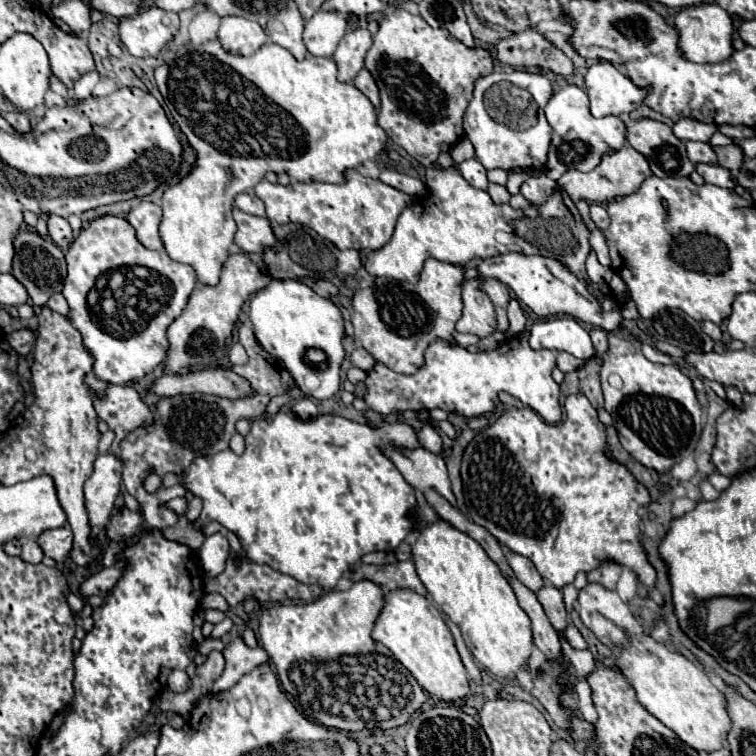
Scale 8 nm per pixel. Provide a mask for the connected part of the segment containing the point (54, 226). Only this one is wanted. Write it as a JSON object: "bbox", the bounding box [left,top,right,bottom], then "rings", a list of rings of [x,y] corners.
{"bbox":[47,216,73,250],"rings":[[[55,216],[55,218],[47,220],[47,226],[49,226],[49,236],[53,238],[53,242],[61,250],[67,250],[69,244],[73,242],[73,230],[71,230],[69,222],[65,218],[61,218],[61,216]]]}

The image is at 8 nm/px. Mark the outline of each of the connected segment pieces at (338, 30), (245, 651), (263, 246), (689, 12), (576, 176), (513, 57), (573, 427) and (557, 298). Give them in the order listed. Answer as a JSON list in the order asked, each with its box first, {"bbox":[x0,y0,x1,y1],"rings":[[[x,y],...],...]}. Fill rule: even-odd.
[{"bbox":[305,10,347,58],"rings":[[[319,10],[313,18],[305,22],[305,46],[313,56],[331,58],[339,40],[347,30],[347,22],[337,12],[323,12]]]},{"bbox":[196,636,269,692],"rings":[[[237,636],[229,642],[223,642],[223,640],[215,640],[215,638],[205,639],[201,646],[196,647],[197,654],[205,653],[207,649],[213,649],[223,652],[227,664],[225,664],[225,670],[221,674],[221,678],[213,684],[213,692],[221,692],[221,690],[229,690],[233,688],[249,670],[269,662],[269,656],[263,648],[247,648],[243,638]]]},{"bbox":[233,208,275,254],"rings":[[[233,208],[233,218],[237,222],[235,244],[243,252],[261,254],[263,250],[267,250],[275,244],[275,236],[273,236],[273,230],[271,230],[267,218],[251,216],[251,214],[245,214],[237,208]]]},{"bbox":[673,4,733,62],"rings":[[[699,4],[681,10],[673,20],[673,28],[679,36],[677,46],[681,50],[681,56],[689,62],[723,62],[733,54],[731,16],[717,4]]]},{"bbox":[557,146,651,202],"rings":[[[623,146],[621,150],[617,150],[609,156],[603,156],[601,164],[589,172],[579,172],[579,170],[565,172],[557,180],[557,184],[559,184],[559,188],[563,188],[573,198],[573,202],[579,202],[579,200],[611,202],[611,200],[615,200],[615,196],[627,196],[627,194],[637,192],[641,182],[649,176],[651,176],[651,170],[649,170],[645,156],[639,154],[637,150],[633,150],[631,146]]]},{"bbox":[495,28,573,76],"rings":[[[535,28],[499,40],[495,44],[495,58],[515,68],[541,68],[561,76],[573,74],[573,62]]]},{"bbox":[461,394,657,594],"rings":[[[583,394],[567,396],[565,420],[559,424],[543,422],[531,408],[505,412],[495,424],[481,430],[465,448],[461,478],[469,518],[487,528],[509,550],[527,556],[537,572],[557,588],[571,584],[577,572],[591,572],[603,560],[609,560],[629,568],[647,594],[651,594],[657,576],[641,546],[641,520],[637,514],[641,506],[649,504],[649,492],[643,484],[635,482],[625,466],[611,462],[603,454],[605,450],[605,426],[599,422],[597,410]]]},{"bbox":[477,252,625,332],"rings":[[[507,252],[497,254],[493,258],[485,258],[477,264],[477,276],[479,280],[499,280],[507,288],[511,288],[525,306],[529,306],[537,316],[573,316],[583,320],[585,324],[591,324],[595,328],[603,328],[607,332],[625,330],[623,316],[619,310],[603,312],[599,302],[591,296],[587,290],[587,284],[579,278],[575,278],[559,260],[543,258],[543,256],[525,256],[519,252]]]}]

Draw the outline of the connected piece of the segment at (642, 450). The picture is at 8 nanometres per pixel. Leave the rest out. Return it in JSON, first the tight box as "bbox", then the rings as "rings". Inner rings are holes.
{"bbox":[601,334,703,474],"rings":[[[609,334],[609,352],[603,354],[601,386],[605,410],[613,418],[623,448],[643,466],[663,474],[673,464],[693,454],[703,430],[703,410],[697,402],[691,380],[675,366],[649,362],[639,344],[619,334]]]}

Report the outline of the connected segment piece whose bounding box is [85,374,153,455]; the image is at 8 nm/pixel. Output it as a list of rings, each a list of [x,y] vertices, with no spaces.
[[[93,374],[85,378],[85,384],[93,394],[93,406],[97,410],[97,416],[107,422],[109,430],[115,432],[115,441],[108,450],[110,454],[120,453],[120,442],[129,432],[145,424],[153,424],[153,414],[135,388],[107,384]]]

